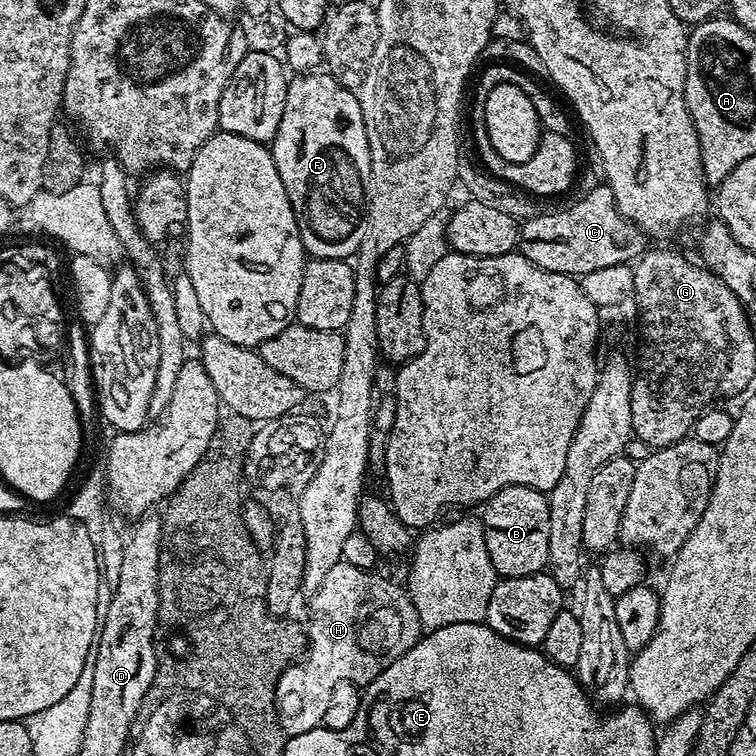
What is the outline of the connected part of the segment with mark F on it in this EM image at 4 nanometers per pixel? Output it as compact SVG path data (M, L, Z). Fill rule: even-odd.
M324 70L293 75L286 90L286 110L282 110L282 122L278 122L278 134L270 141L270 151L274 166L278 166L282 186L286 186L305 253L312 258L348 260L355 257L360 249L362 233L366 230L366 205L372 182L370 146L359 95L353 89L342 86Z

